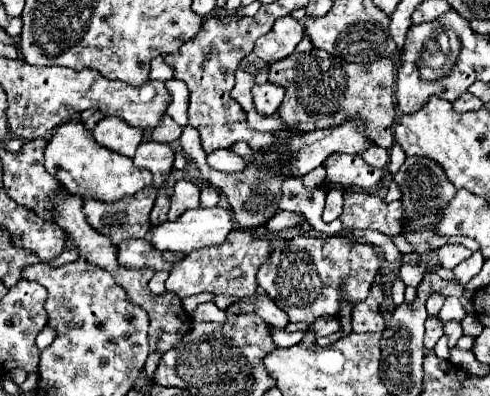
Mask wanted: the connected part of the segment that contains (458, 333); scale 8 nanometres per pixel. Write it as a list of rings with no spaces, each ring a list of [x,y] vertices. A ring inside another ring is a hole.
[[[448,321],[443,323],[444,333],[448,336],[448,346],[456,347],[458,339],[463,335],[462,328],[456,321]]]

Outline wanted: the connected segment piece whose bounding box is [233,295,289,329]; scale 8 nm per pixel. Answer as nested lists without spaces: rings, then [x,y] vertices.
[[[253,295],[247,299],[239,299],[233,303],[233,311],[235,313],[257,313],[267,325],[277,327],[277,329],[285,329],[289,323],[289,317],[285,315],[285,311],[281,311],[267,295]]]

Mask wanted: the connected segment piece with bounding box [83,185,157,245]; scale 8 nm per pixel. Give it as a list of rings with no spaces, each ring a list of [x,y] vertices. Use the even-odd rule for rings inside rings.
[[[145,187],[137,195],[119,199],[115,203],[103,203],[97,199],[85,199],[83,211],[89,225],[103,235],[111,235],[111,241],[119,245],[131,237],[147,237],[149,213],[157,199],[155,187]]]

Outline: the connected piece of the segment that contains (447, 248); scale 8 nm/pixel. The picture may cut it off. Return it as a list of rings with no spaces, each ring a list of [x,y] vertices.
[[[443,245],[441,249],[437,249],[437,257],[439,257],[441,267],[455,269],[461,261],[471,257],[471,251],[465,249],[463,245]]]

